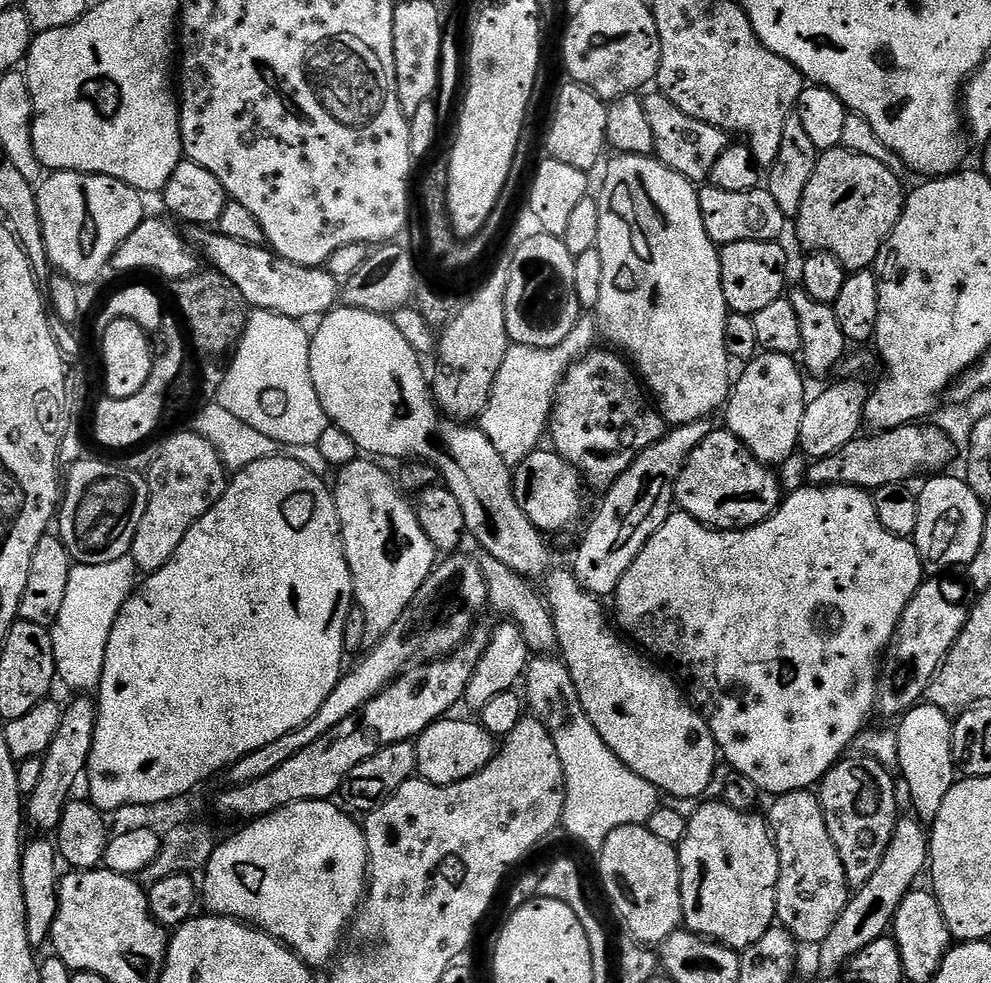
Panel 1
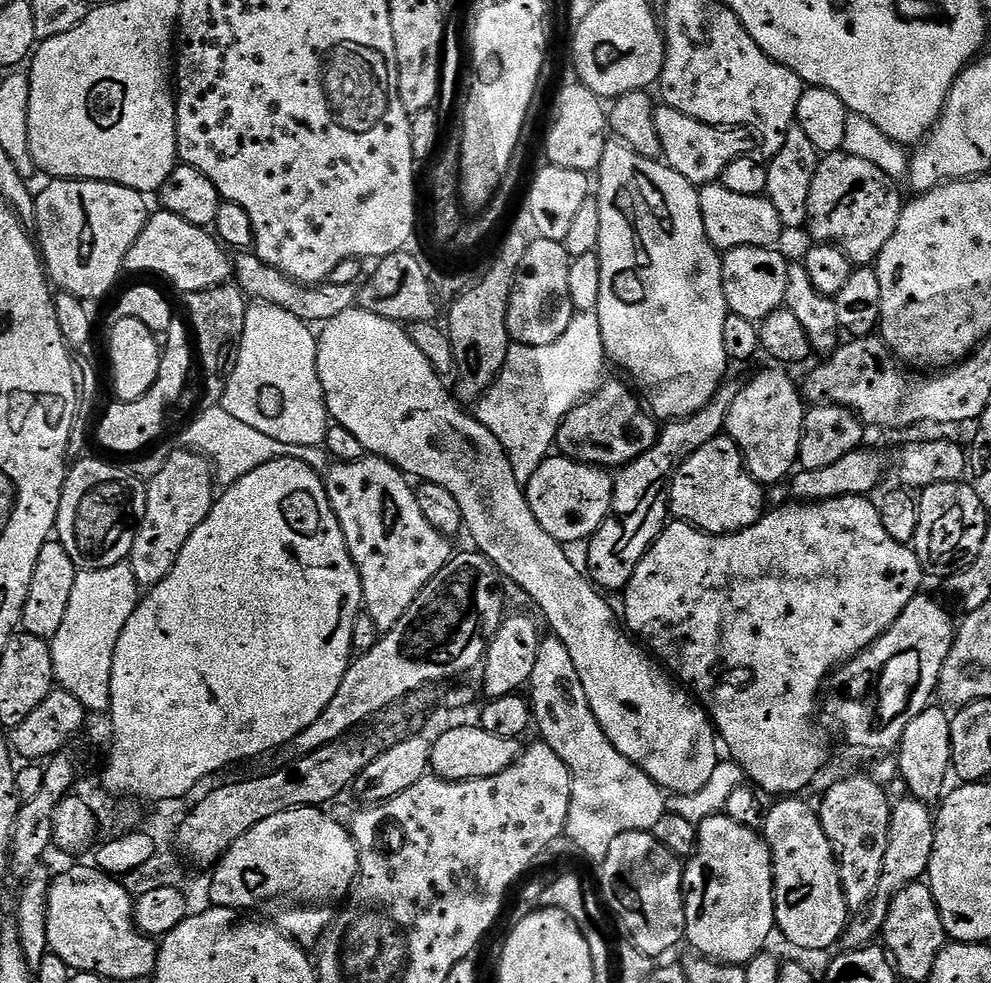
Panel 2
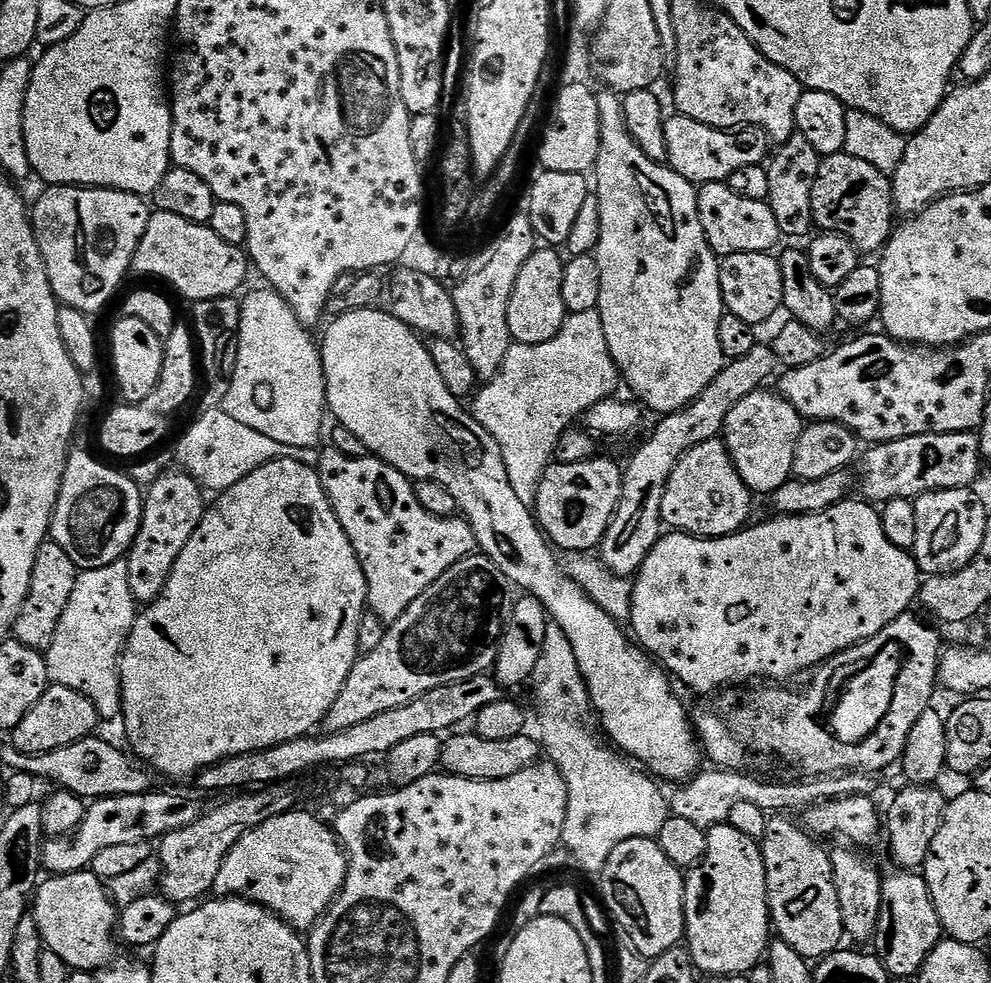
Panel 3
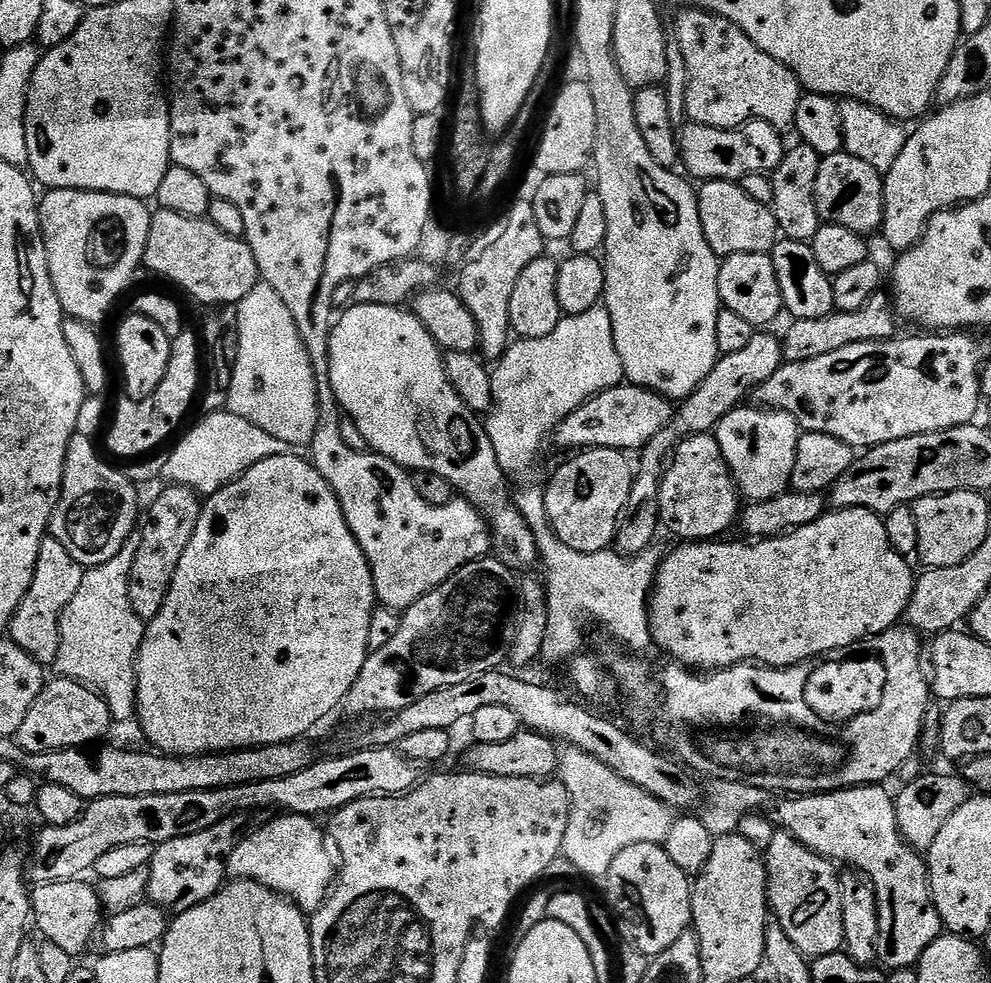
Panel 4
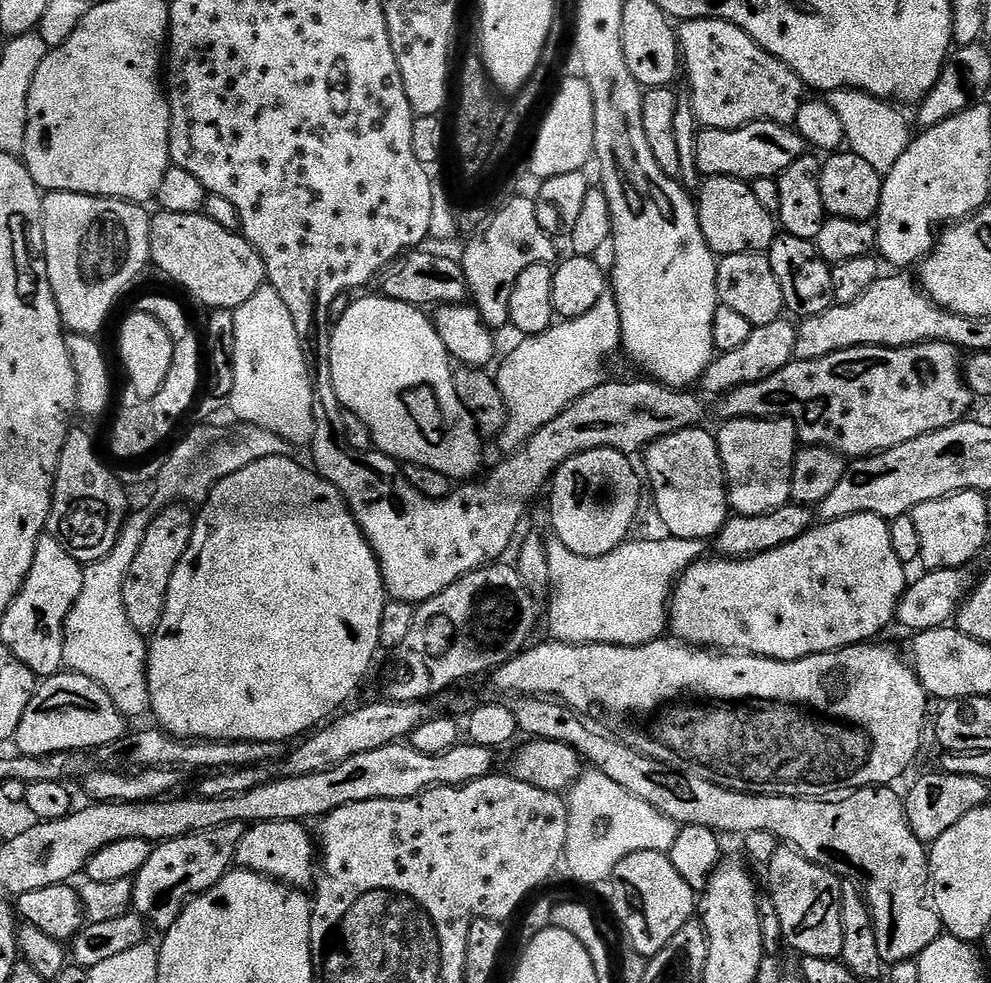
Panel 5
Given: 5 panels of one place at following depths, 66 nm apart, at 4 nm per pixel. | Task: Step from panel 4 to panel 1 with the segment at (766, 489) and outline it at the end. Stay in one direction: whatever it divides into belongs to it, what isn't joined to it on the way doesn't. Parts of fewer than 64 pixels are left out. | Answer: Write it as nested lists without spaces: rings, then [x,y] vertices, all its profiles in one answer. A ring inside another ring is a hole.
[[[760,352],[743,368],[744,373],[737,380],[735,377],[731,385],[722,412],[728,419],[727,431],[733,432],[761,464],[784,464],[792,455],[797,455],[800,447],[800,427],[806,403],[805,373],[793,357],[773,352]]]

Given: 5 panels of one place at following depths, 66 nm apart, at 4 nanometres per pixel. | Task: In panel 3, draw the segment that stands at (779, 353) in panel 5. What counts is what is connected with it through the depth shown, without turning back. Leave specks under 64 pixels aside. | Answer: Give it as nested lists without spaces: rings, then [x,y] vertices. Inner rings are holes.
[[[757,342],[750,354],[742,354],[742,358],[737,360],[728,360],[718,378],[714,378],[714,382],[710,382],[710,386],[706,386],[706,390],[702,390],[694,402],[657,419],[660,421],[649,434],[648,441],[633,454],[628,468],[626,464],[623,469],[624,485],[620,505],[616,507],[616,513],[598,549],[599,559],[604,561],[607,568],[625,578],[635,577],[646,554],[650,554],[662,535],[662,494],[666,494],[666,482],[670,482],[674,466],[678,466],[680,459],[694,446],[717,439],[724,431],[730,410],[734,410],[742,398],[761,391],[767,385],[764,383],[772,375],[777,375],[776,371],[778,365],[771,347],[767,343]]]

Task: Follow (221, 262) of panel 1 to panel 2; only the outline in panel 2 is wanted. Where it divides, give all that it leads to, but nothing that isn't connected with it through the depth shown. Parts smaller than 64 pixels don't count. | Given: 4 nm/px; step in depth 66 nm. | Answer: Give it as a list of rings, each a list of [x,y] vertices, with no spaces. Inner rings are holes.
[[[240,254],[235,257],[234,280],[245,297],[256,302],[278,306],[305,322],[333,320],[338,318],[338,314],[357,307],[358,304],[358,288],[356,284],[334,285],[329,282],[311,286],[299,284],[296,280],[291,280],[286,274],[274,270],[274,266],[262,262],[254,254]]]

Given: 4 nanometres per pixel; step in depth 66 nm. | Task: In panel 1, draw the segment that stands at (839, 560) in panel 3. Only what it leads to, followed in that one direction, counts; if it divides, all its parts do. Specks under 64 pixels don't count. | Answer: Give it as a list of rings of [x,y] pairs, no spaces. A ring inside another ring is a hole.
[[[803,486],[797,492],[792,492],[783,497],[782,503],[776,512],[768,520],[764,520],[758,526],[753,528],[741,528],[731,532],[722,532],[714,528],[708,527],[707,524],[699,524],[693,516],[676,510],[669,516],[668,521],[659,528],[652,537],[646,542],[646,546],[638,554],[638,558],[634,558],[634,562],[626,570],[626,574],[622,578],[622,582],[616,587],[614,593],[614,601],[616,600],[616,616],[620,619],[620,624],[624,627],[623,635],[631,638],[633,641],[641,640],[644,643],[643,651],[649,657],[655,658],[673,677],[679,678],[681,681],[688,680],[688,688],[686,684],[686,696],[693,708],[700,713],[700,717],[708,724],[710,734],[714,738],[719,755],[724,756],[728,768],[733,773],[750,778],[750,782],[754,782],[754,786],[758,786],[769,797],[785,796],[791,792],[803,792],[812,790],[819,785],[824,779],[824,775],[830,771],[835,764],[839,764],[842,757],[847,753],[851,742],[860,732],[864,731],[871,718],[872,711],[875,713],[878,708],[878,691],[876,692],[876,663],[880,660],[880,655],[884,651],[889,651],[890,645],[893,643],[896,629],[900,626],[900,619],[906,610],[906,606],[910,602],[910,598],[914,598],[914,594],[918,590],[918,586],[925,579],[924,564],[920,560],[920,555],[916,549],[915,543],[911,539],[901,538],[890,534],[882,526],[882,522],[878,522],[878,510],[874,510],[874,502],[871,495],[863,488],[813,488],[811,486]]]

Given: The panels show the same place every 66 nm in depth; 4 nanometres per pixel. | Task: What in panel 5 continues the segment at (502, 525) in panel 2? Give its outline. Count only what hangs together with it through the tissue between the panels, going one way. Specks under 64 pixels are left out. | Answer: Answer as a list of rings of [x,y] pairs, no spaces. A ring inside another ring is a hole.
[[[379,294],[373,296],[364,296],[353,299],[349,310],[342,319],[334,324],[332,330],[332,341],[330,342],[330,370],[334,373],[334,390],[338,393],[338,398],[342,402],[345,412],[353,412],[362,422],[366,422],[366,428],[370,430],[370,436],[375,451],[384,453],[385,456],[392,457],[397,462],[403,462],[405,465],[417,464],[418,466],[430,466],[430,470],[438,470],[446,474],[453,482],[468,482],[473,479],[472,476],[484,464],[484,444],[480,430],[476,426],[476,417],[469,408],[460,401],[460,395],[456,389],[456,372],[454,371],[454,361],[448,355],[448,348],[442,342],[442,338],[433,317],[428,316],[423,307],[398,302],[394,298],[386,298]]]

